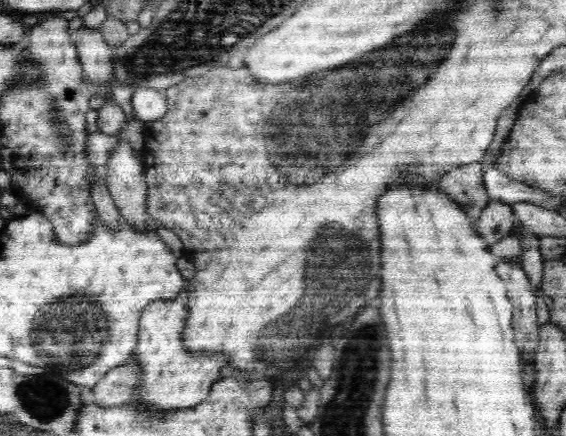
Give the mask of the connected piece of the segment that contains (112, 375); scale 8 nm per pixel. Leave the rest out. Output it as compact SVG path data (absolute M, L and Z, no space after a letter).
M135 355L121 367L110 369L88 393L96 404L104 408L118 407L132 400L135 388L139 383L136 374L137 360Z

